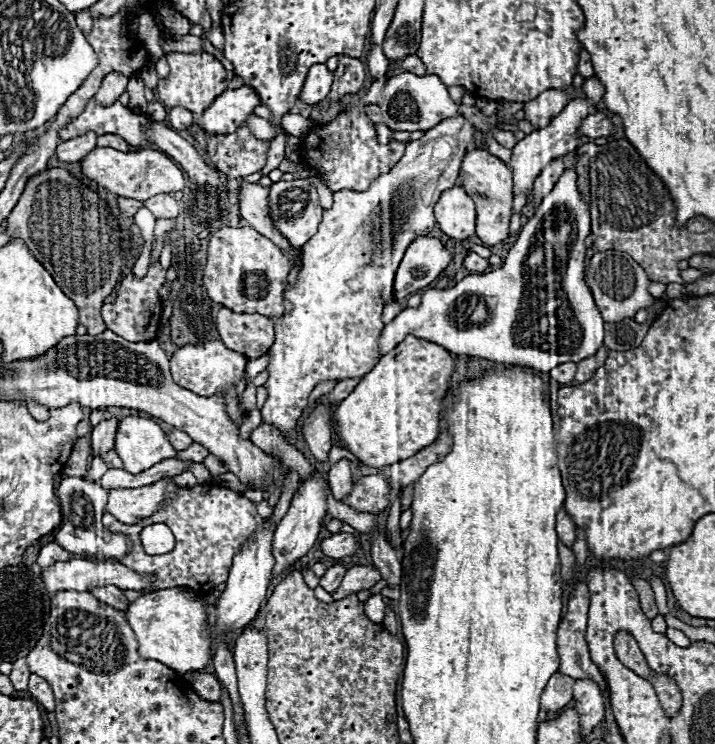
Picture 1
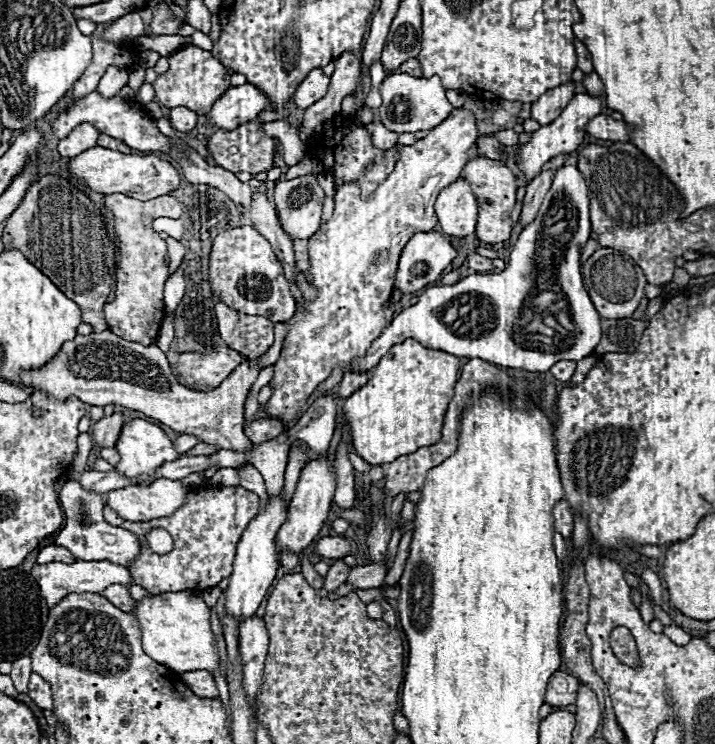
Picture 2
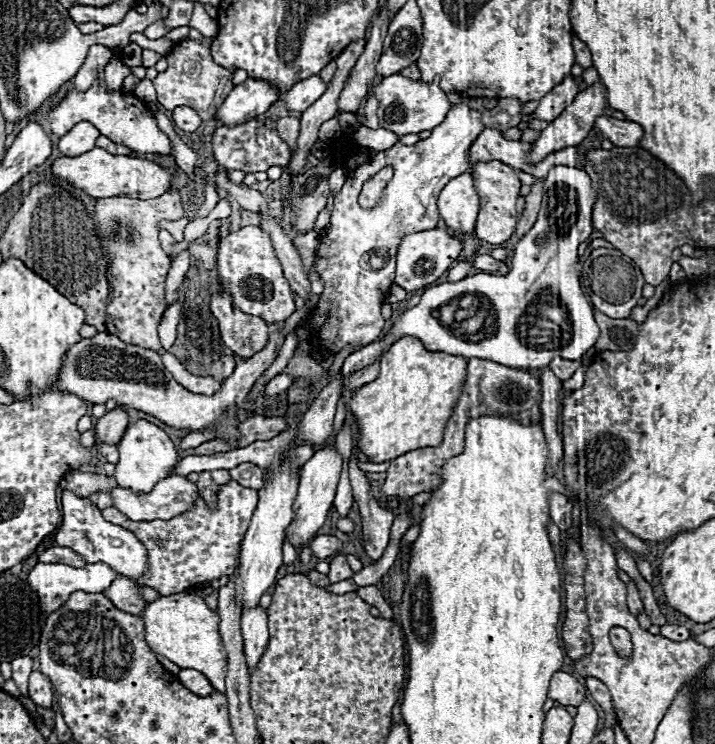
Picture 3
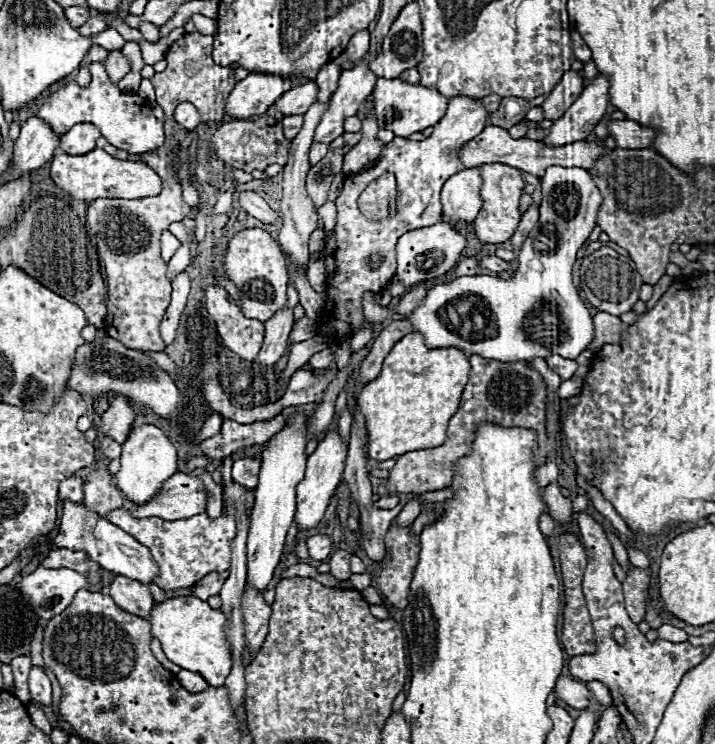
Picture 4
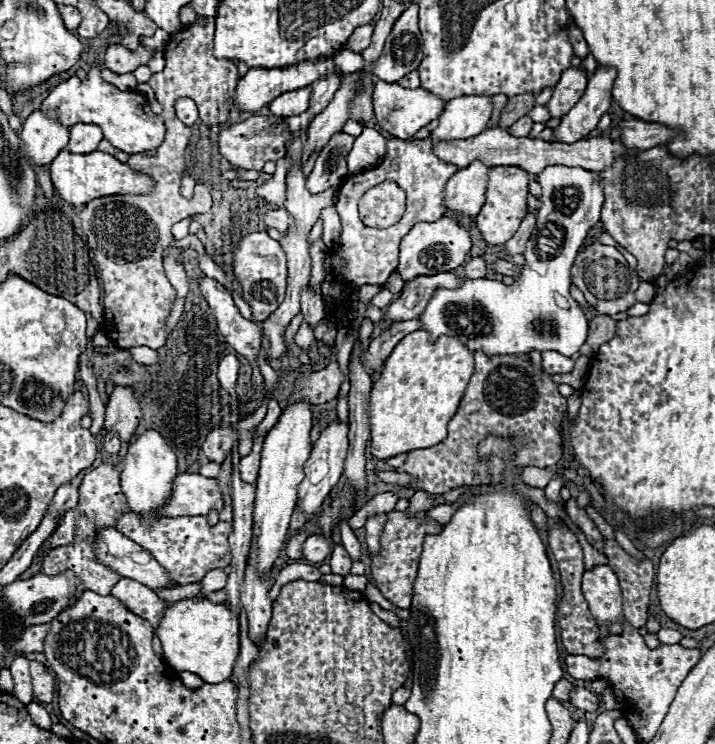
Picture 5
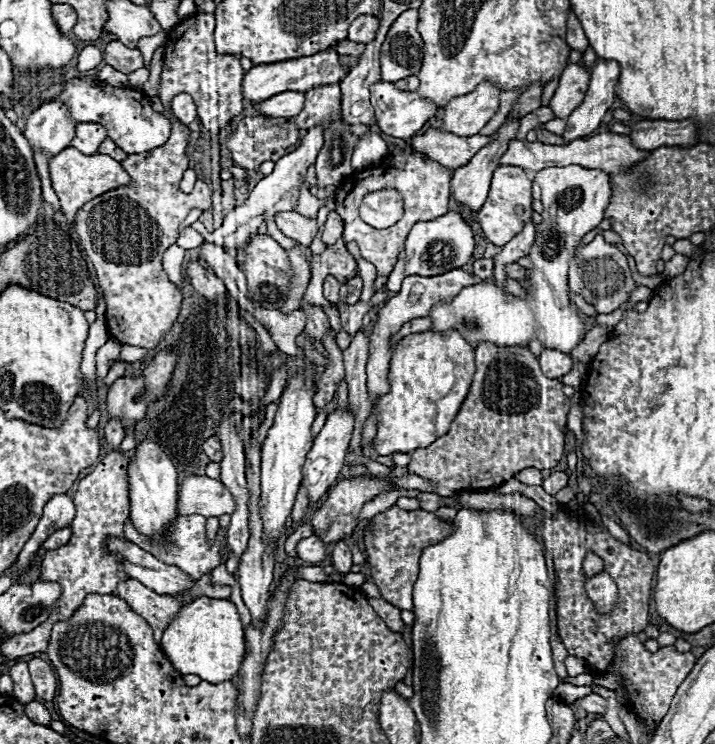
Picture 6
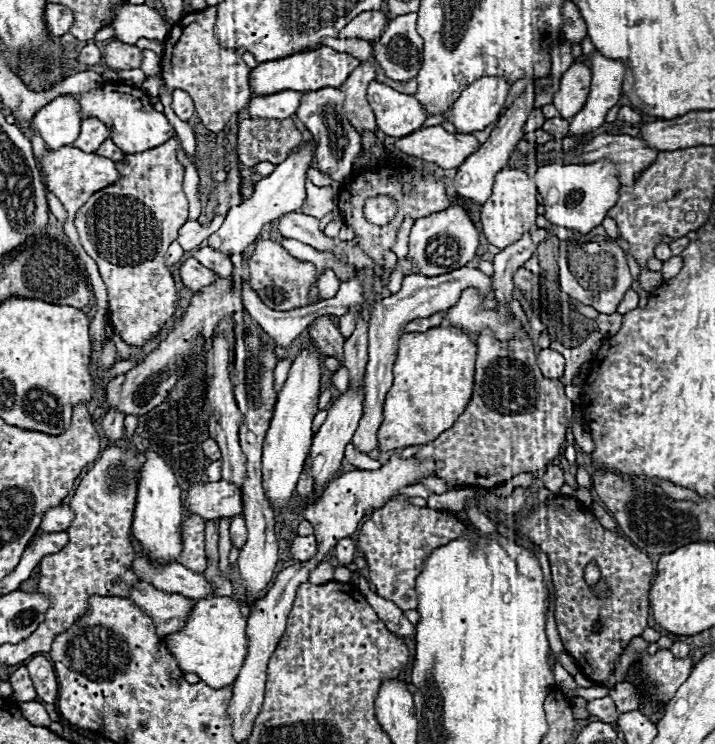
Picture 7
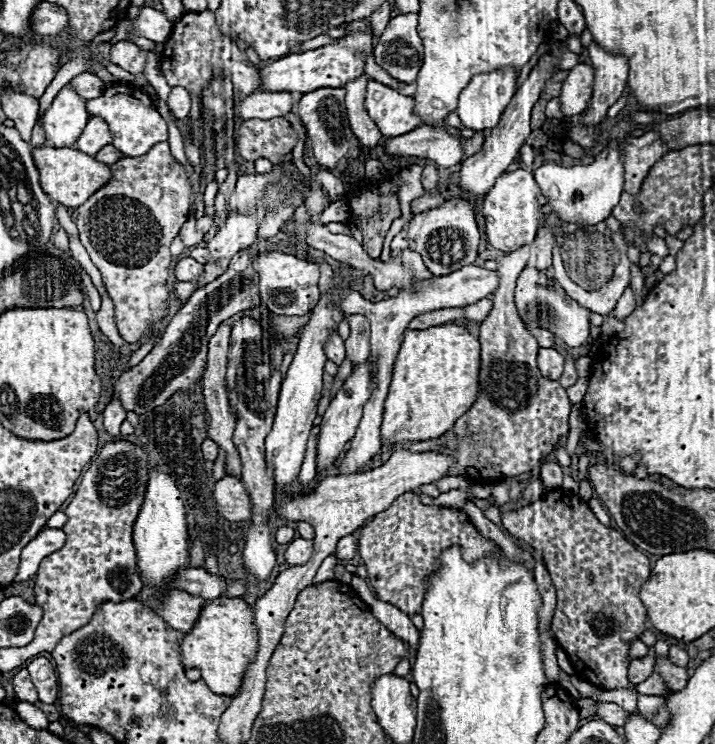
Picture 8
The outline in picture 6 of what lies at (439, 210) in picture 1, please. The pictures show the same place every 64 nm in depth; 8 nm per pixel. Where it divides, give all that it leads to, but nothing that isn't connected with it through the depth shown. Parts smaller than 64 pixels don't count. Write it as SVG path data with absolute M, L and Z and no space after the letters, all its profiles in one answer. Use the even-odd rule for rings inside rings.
M520 118L506 120L492 136L492 140L476 152L468 164L454 170L450 182L450 194L456 202L466 204L470 210L480 210L488 198L490 180L494 170L500 166L500 158L504 156L508 144L516 138Z

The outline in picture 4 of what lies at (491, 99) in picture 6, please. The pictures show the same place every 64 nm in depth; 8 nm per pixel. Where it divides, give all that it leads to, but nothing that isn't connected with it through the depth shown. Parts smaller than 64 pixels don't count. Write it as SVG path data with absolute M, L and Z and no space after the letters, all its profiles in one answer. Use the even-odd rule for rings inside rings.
M468 96L452 98L448 102L446 114L434 126L434 132L426 140L414 142L414 140L396 136L392 142L384 146L374 166L358 174L346 176L344 188L340 196L336 198L338 224L332 238L334 244L326 244L324 248L328 288L326 288L326 302L322 308L320 322L328 326L332 340L350 338L358 330L368 328L368 326L376 328L376 324L368 322L362 316L362 294L366 290L378 294L386 288L386 284L396 272L396 242L402 234L416 230L418 226L432 226L442 220L440 190L450 176L464 170L464 166L454 156L458 148L462 148L468 140L476 138L486 128L486 118L488 118L488 110L478 98L468 98ZM386 172L396 176L398 192L402 194L396 204L398 214L382 222L370 222L360 214L356 200L370 182L374 182Z

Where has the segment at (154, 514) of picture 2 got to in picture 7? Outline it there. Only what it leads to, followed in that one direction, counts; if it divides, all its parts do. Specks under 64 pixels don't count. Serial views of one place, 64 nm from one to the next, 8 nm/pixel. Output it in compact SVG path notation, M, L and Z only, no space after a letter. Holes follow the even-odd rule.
M226 480L194 484L188 490L188 512L200 514L204 520L240 516L244 514L242 490Z

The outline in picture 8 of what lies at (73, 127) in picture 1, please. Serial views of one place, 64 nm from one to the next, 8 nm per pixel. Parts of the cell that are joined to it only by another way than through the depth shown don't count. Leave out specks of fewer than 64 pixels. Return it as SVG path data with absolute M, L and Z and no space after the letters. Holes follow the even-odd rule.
M116 84L106 90L100 98L96 98L98 106L94 108L96 116L102 116L112 132L112 146L118 148L124 156L142 156L154 144L168 140L168 128L164 118L158 114L152 98L142 90L136 90L128 84Z

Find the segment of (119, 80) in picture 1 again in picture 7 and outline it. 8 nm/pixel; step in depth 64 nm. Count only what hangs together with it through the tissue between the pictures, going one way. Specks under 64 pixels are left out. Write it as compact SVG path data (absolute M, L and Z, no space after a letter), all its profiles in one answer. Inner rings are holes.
M114 40L106 46L106 64L118 70L136 70L142 64L142 50Z

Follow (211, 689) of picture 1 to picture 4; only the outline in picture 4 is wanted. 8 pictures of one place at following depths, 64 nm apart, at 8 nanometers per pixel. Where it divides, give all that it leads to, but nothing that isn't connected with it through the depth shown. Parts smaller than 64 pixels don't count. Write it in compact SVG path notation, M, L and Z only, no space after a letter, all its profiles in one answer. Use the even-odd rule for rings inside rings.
M180 670L178 672L178 680L182 682L182 686L190 692L202 692L208 688L206 680L200 676L200 674L194 674L194 672L188 672L188 670Z

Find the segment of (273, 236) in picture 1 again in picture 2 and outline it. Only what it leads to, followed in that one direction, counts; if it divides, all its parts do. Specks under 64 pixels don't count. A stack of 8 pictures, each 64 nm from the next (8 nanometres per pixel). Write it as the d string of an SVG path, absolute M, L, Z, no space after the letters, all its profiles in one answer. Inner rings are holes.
M256 192L252 206L246 208L246 216L252 220L254 228L272 244L282 268L284 268L284 276L288 280L294 280L294 284L298 284L298 274L300 270L296 268L296 258L294 258L294 248L292 248L292 240L290 236L284 232L284 228L278 222L274 204L268 202L266 194Z

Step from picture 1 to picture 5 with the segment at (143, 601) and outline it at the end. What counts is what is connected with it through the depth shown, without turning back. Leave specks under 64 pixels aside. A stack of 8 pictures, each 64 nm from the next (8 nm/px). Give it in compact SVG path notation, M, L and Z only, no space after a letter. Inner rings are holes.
M190 598L174 602L158 626L164 660L178 672L198 674L208 684L224 682L232 676L238 652L238 620L228 604L214 604L206 598Z

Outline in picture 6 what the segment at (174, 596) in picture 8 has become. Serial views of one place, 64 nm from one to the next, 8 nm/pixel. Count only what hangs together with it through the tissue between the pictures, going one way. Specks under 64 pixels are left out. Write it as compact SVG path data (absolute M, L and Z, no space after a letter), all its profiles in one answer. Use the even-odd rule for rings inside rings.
M132 578L118 586L116 596L124 598L140 616L144 616L150 622L156 642L160 642L168 624L178 616L180 608L184 606L178 598L156 594L154 590L146 588L142 582Z

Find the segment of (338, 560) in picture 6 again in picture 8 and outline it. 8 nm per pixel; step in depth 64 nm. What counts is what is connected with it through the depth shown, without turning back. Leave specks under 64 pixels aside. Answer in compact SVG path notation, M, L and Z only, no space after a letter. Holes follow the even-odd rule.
M348 534L348 536L344 536L344 538L338 542L336 556L338 556L340 560L348 562L348 560L352 560L352 558L356 556L356 552L358 552L358 546L356 546L356 538L354 538L354 534Z

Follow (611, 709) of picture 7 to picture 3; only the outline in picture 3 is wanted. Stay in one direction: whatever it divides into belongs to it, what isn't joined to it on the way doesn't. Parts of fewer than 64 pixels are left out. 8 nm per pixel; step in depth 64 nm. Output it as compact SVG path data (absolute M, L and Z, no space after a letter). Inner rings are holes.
M558 672L554 674L552 682L550 682L550 692L548 696L564 706L578 706L582 700L588 698L588 690L586 686L576 680L572 674L566 672Z

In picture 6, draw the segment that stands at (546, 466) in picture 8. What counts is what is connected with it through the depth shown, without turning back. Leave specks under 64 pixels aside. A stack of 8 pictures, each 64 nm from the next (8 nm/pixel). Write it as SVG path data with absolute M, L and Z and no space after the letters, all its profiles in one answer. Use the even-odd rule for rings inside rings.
M556 470L556 472L552 472L550 476L546 476L546 478L544 478L542 488L544 488L548 494L556 494L556 492L558 492L558 490L562 490L566 484L568 484L568 476L566 476L564 472Z

